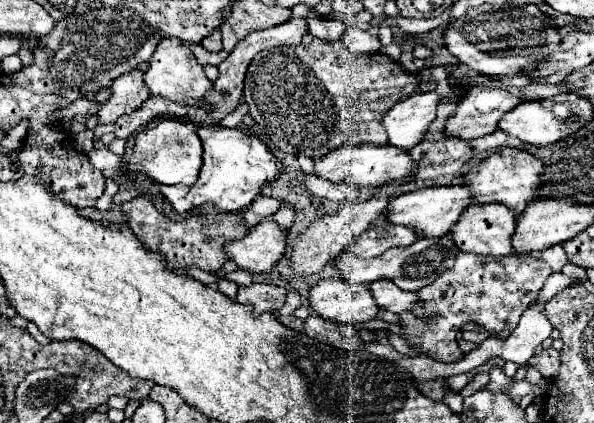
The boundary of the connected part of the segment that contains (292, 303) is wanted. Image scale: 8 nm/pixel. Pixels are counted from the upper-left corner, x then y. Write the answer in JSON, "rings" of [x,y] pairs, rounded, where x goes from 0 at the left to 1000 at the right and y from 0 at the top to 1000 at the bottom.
{"rings":[[[485,690],[485,700],[481,700],[481,719],[478,719],[478,728],[471,733],[471,742],[475,742],[475,747],[495,742],[495,733],[498,733],[505,719],[508,719],[508,700],[505,700],[502,690]]]}

